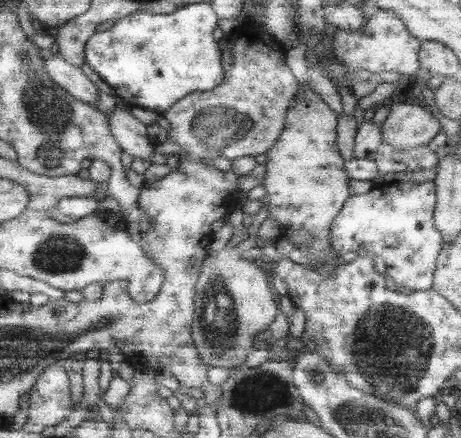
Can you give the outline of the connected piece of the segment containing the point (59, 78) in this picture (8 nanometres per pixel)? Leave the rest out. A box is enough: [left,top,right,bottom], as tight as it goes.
[42,51,99,107]

